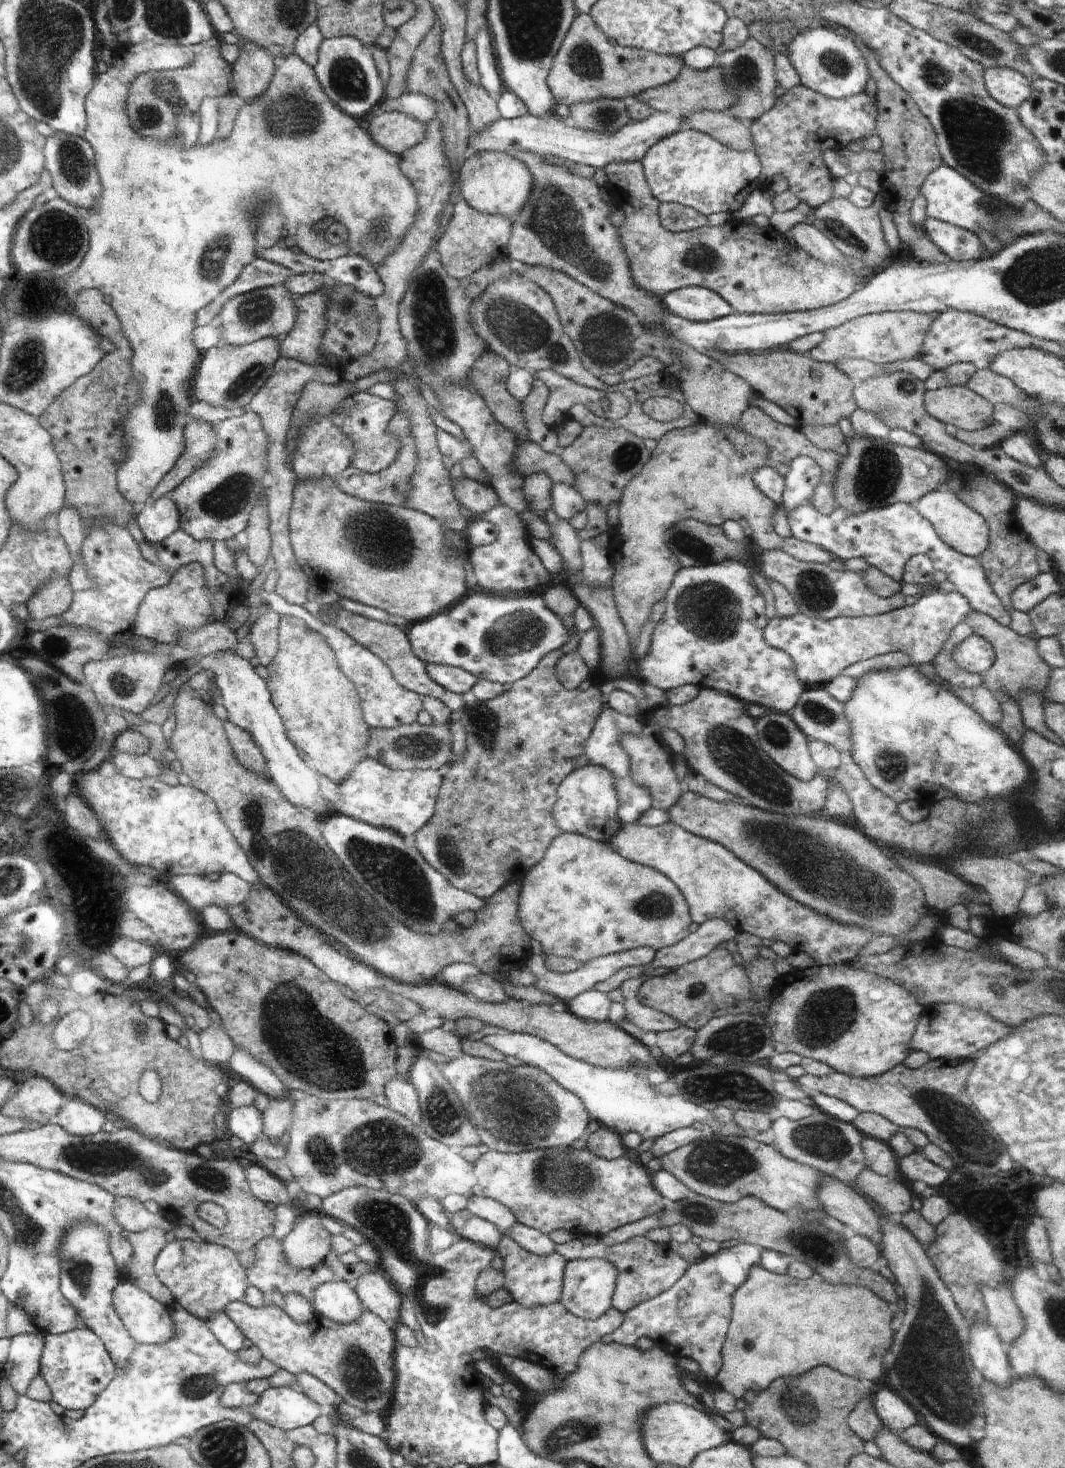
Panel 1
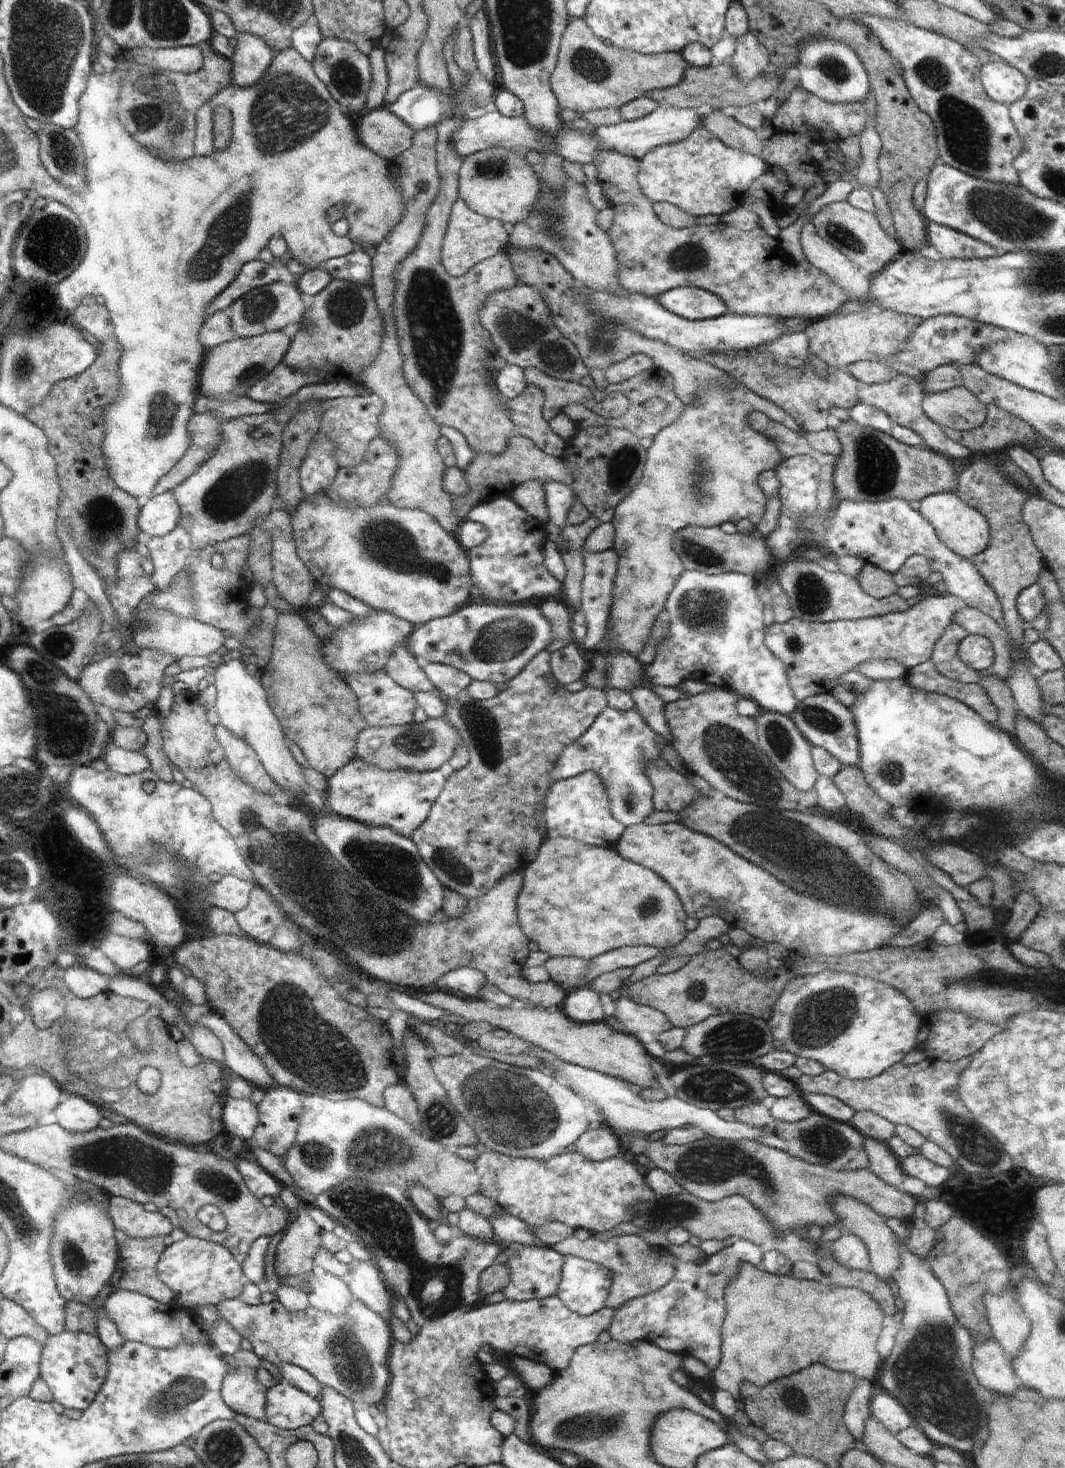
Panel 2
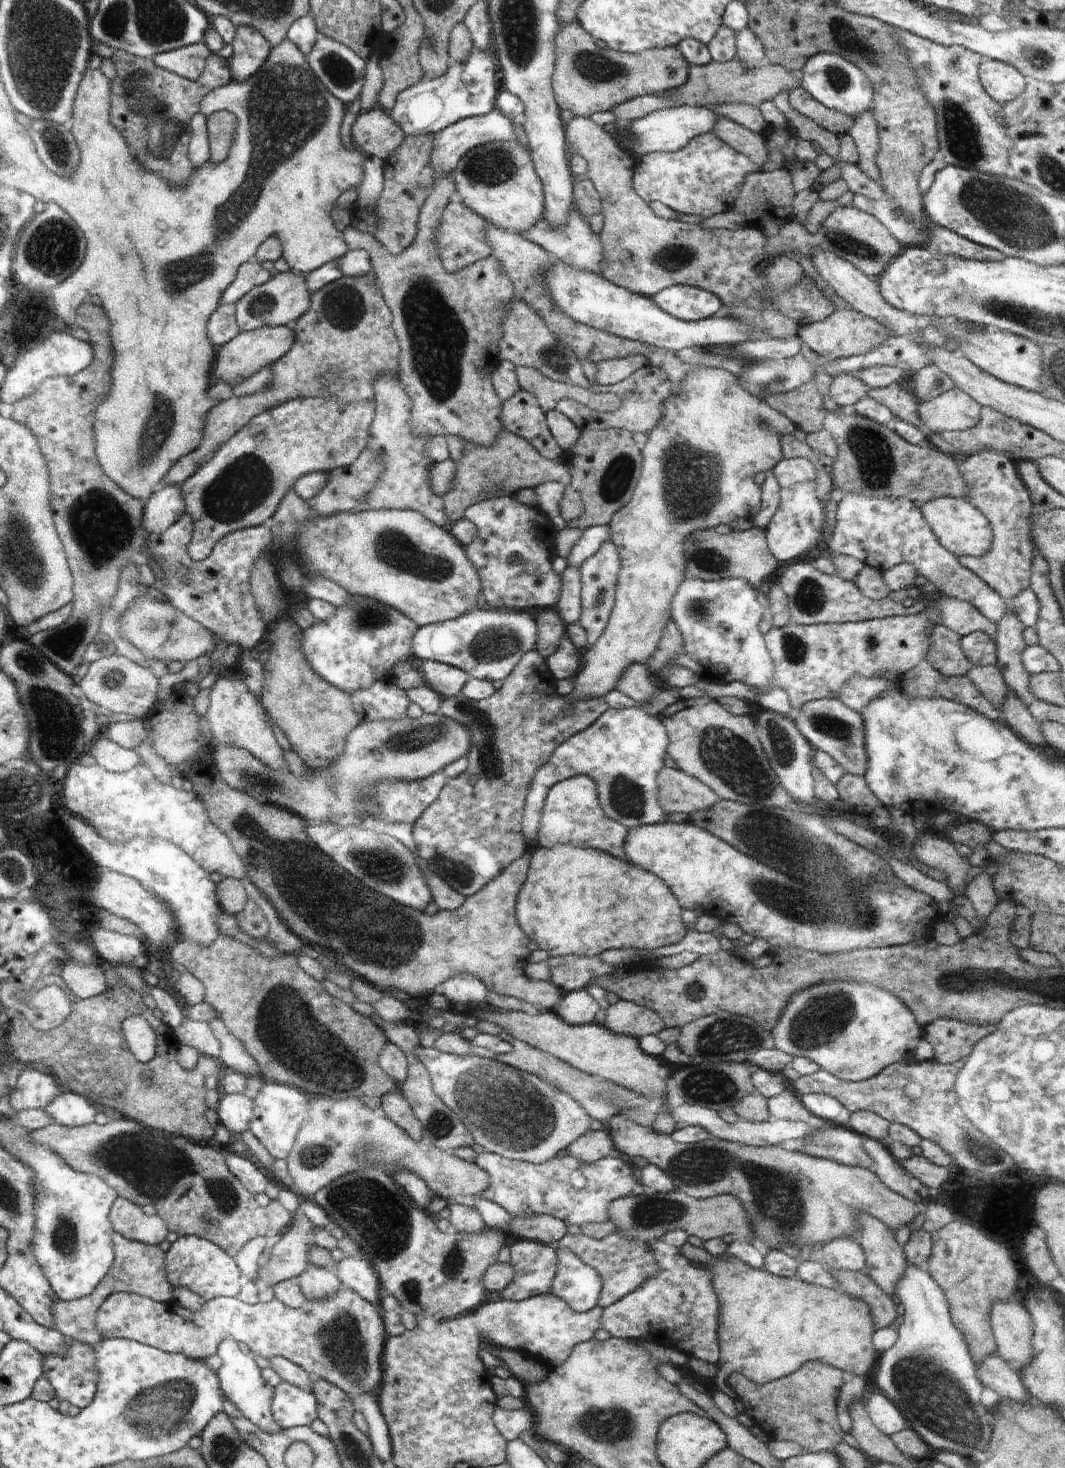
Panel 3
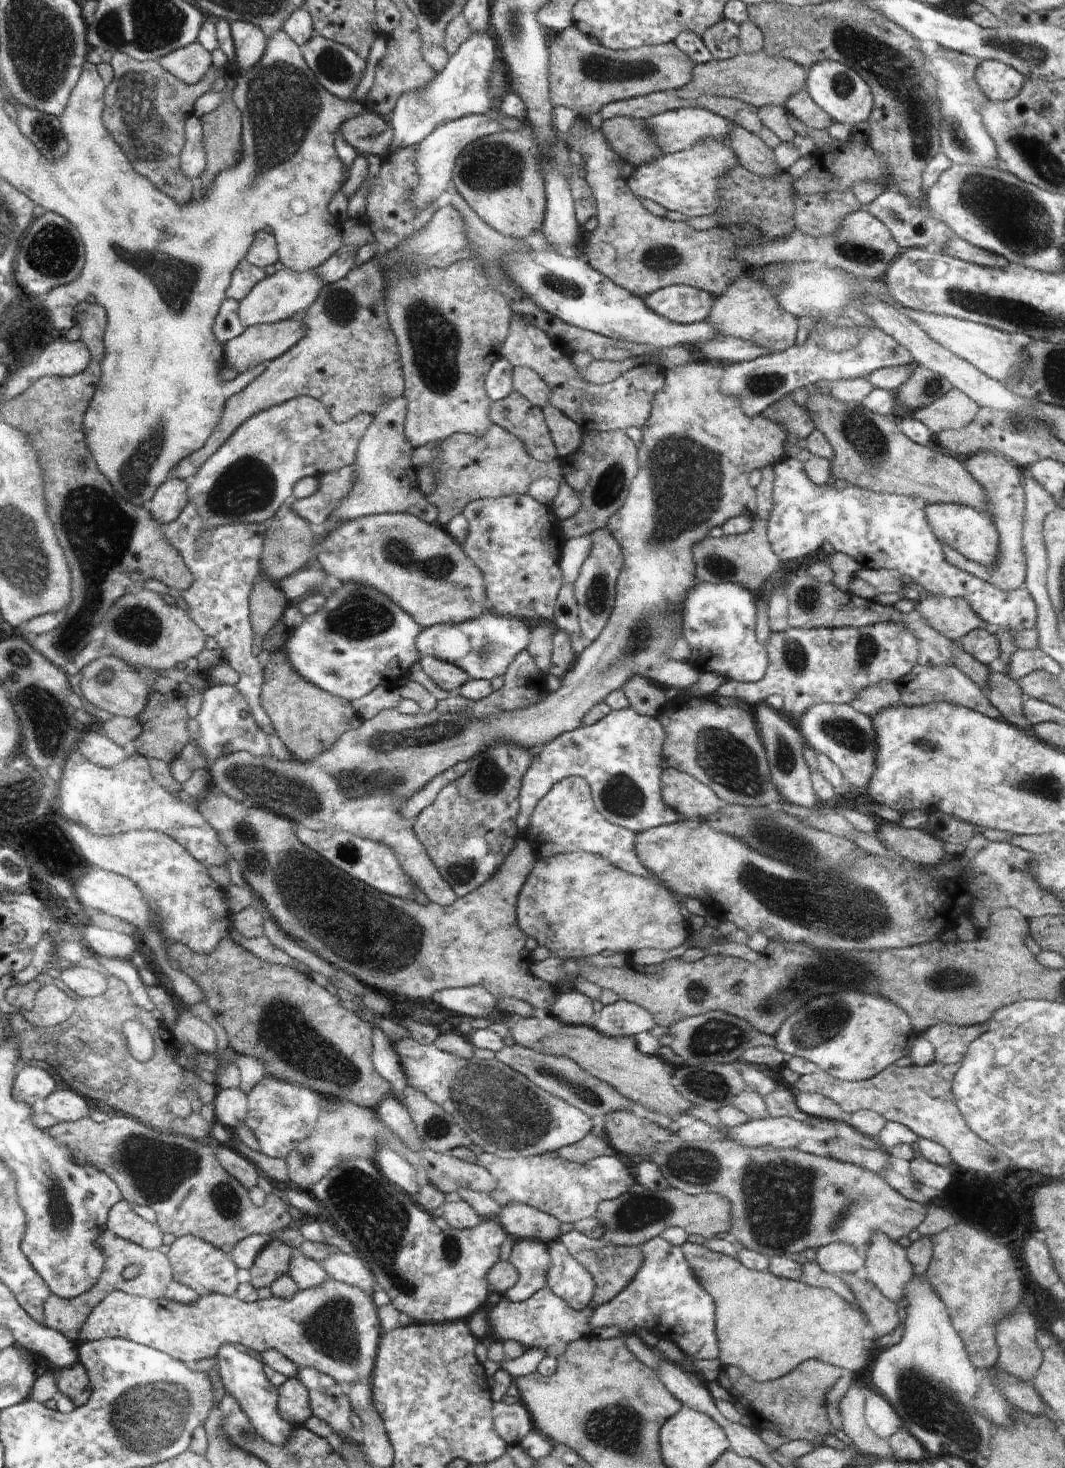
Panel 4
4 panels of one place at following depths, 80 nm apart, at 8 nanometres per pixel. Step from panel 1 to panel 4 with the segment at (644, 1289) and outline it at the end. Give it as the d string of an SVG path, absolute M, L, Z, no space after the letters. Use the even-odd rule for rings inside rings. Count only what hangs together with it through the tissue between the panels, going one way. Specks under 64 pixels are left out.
M574 1230L561 1234L558 1240L566 1246L568 1252L579 1263L582 1263L582 1266L594 1277L595 1293L589 1304L594 1309L612 1300L621 1290L624 1290L632 1282L632 1279L637 1275L644 1262L643 1252L640 1247L615 1245L604 1237L592 1239Z

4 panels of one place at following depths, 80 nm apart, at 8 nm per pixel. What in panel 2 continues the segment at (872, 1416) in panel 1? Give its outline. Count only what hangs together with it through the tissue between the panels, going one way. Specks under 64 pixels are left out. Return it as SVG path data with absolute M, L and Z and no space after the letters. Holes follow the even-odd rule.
M867 1379L857 1380L857 1387L846 1401L843 1421L850 1434L858 1440L865 1435L865 1424L871 1417L871 1385Z

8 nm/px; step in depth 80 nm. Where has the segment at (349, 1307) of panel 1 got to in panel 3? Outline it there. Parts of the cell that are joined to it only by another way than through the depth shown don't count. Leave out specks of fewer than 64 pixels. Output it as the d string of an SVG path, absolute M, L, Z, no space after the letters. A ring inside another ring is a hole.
M311 1263L295 1281L308 1301L324 1301L344 1288L342 1281L333 1270L316 1267Z

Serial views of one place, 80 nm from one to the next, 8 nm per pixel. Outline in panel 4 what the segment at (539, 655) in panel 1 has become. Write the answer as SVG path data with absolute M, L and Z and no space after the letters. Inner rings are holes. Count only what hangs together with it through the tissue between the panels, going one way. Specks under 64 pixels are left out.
M486 611L464 623L439 624L425 628L417 636L416 647L421 657L438 657L465 669L470 679L490 681L494 677L504 676L510 663L526 650L530 643L530 630L526 621Z

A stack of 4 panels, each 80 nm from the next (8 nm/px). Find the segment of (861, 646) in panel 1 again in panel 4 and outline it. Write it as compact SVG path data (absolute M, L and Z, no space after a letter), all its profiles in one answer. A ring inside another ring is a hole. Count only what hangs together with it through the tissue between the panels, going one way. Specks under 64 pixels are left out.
M876 623L856 628L788 628L771 633L765 649L769 663L759 681L727 680L717 687L714 697L743 700L752 707L772 695L780 695L784 714L794 720L815 704L849 704L864 687L900 680L918 664L919 640L904 623Z

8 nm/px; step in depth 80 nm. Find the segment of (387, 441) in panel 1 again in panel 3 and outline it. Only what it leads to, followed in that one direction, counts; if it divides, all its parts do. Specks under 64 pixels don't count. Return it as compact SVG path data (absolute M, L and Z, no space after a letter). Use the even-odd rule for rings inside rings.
M304 397L262 411L260 415L250 419L236 435L217 450L209 463L179 486L185 506L184 514L193 522L188 554L195 561L201 561L211 554L213 547L223 536L240 529L270 523L284 496L295 487L296 480L302 475L349 467L368 447L369 430L373 424L376 407L375 399L364 403L341 403L331 398Z

